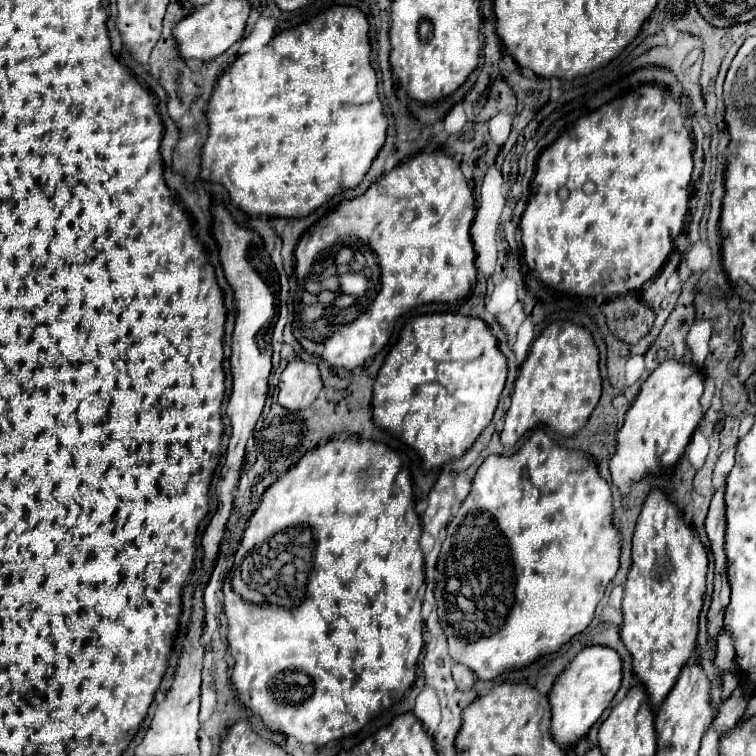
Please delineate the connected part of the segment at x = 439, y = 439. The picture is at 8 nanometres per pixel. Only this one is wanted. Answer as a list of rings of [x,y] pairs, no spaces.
[[[456,312],[420,314],[404,324],[398,342],[392,346],[378,370],[372,400],[374,422],[412,446],[422,458],[426,470],[440,468],[444,462],[460,458],[490,424],[504,382],[506,356],[500,352],[496,336],[482,318]]]

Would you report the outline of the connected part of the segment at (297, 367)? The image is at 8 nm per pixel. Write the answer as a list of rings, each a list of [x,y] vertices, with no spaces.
[[[294,358],[284,368],[278,386],[278,402],[288,410],[302,410],[318,398],[322,390],[322,378],[316,364]]]

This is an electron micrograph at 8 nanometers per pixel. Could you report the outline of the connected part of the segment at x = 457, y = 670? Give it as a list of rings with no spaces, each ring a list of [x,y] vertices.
[[[456,664],[456,666],[452,668],[452,676],[454,676],[454,680],[456,680],[456,684],[458,684],[460,690],[468,690],[468,688],[472,688],[474,682],[476,682],[476,674],[474,674],[470,668],[462,666],[462,664]]]

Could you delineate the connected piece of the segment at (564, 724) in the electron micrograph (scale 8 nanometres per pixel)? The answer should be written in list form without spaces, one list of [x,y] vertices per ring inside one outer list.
[[[592,644],[576,654],[570,666],[556,678],[548,694],[552,706],[552,736],[562,748],[574,744],[592,728],[592,724],[610,706],[614,694],[620,688],[620,680],[622,680],[622,658],[614,648]]]

